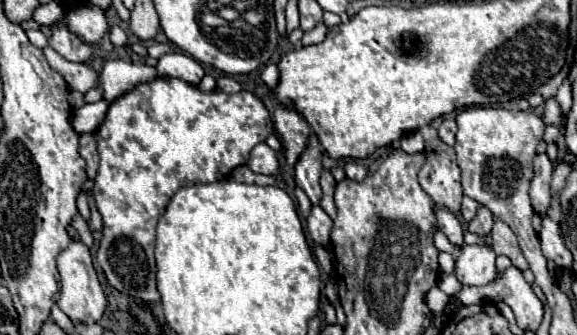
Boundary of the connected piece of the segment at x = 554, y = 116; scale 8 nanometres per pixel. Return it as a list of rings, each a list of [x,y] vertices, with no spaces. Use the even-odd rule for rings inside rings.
[[[554,97],[544,105],[544,117],[542,119],[546,125],[558,125],[560,123],[560,109],[558,109],[558,103]]]

